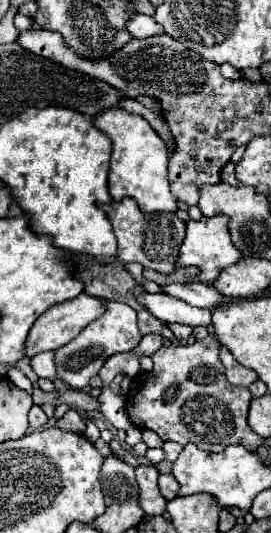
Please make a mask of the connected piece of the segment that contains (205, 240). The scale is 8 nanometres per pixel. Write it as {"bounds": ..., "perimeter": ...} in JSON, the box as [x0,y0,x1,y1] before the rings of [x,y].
{"bounds":[175,216,241,282],"perimeter":[[[213,216],[213,218],[201,218],[201,220],[187,220],[187,234],[183,240],[183,246],[179,250],[179,258],[175,266],[197,266],[199,274],[197,278],[201,282],[215,282],[219,276],[219,270],[233,266],[241,260],[241,252],[231,244],[229,228],[227,228],[227,216]]]}

